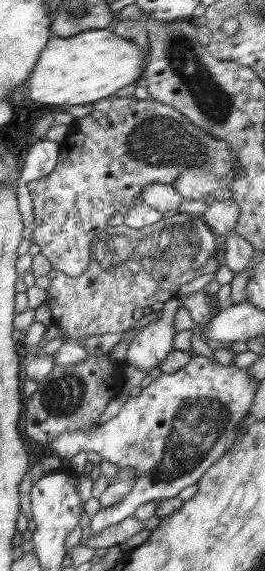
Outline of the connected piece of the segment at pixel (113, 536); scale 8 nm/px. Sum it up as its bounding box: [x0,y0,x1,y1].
[86,515,145,548]

